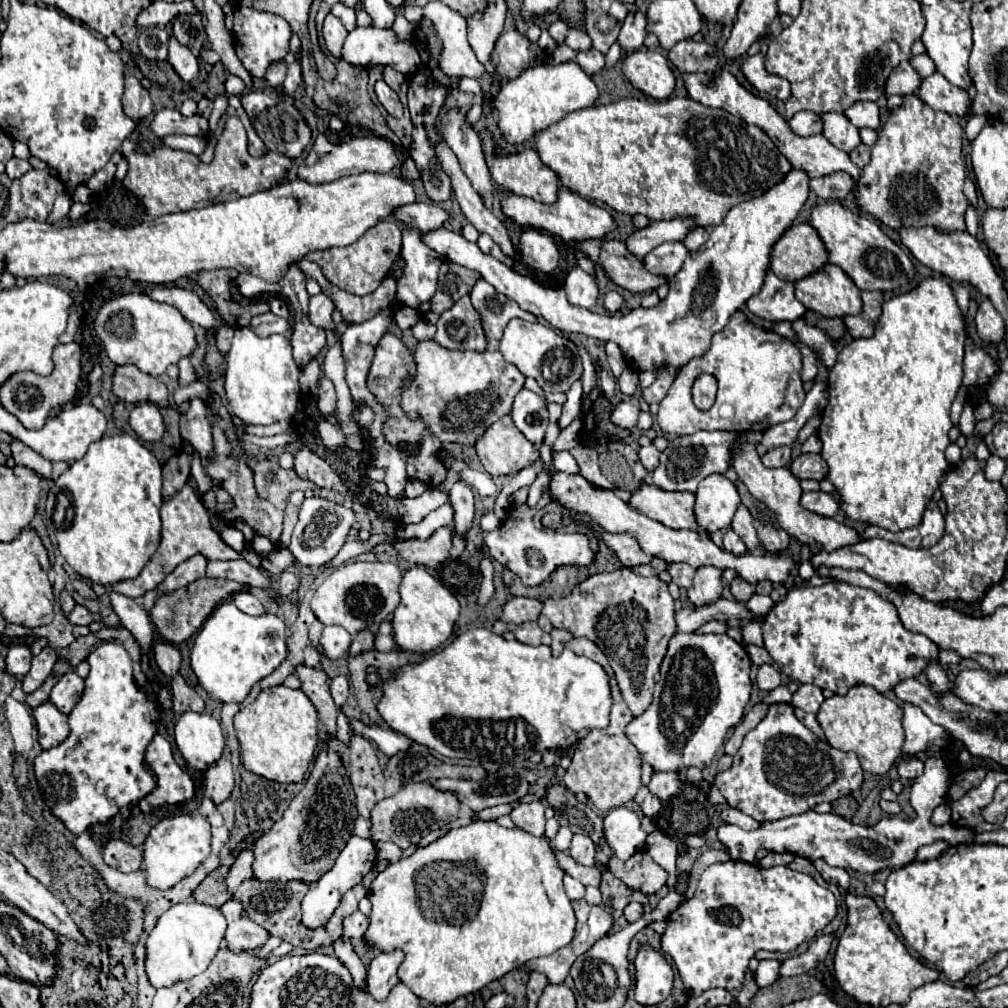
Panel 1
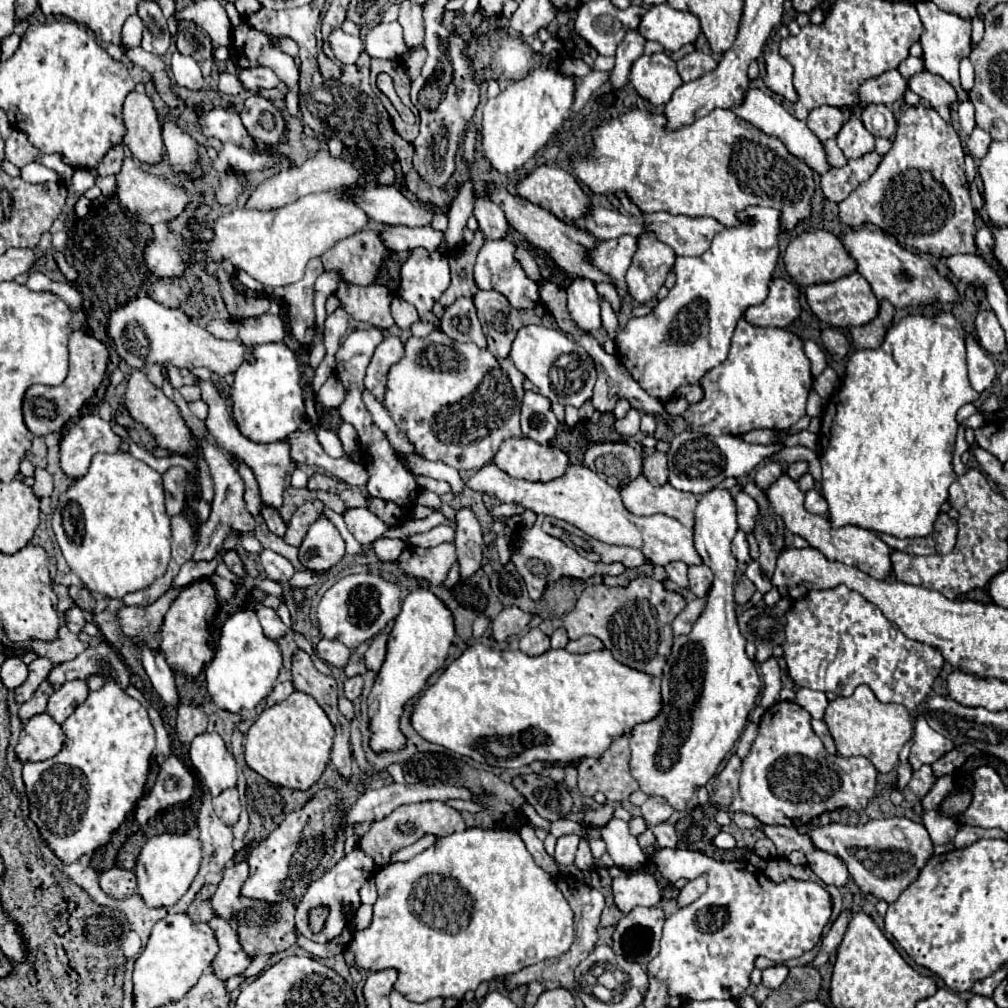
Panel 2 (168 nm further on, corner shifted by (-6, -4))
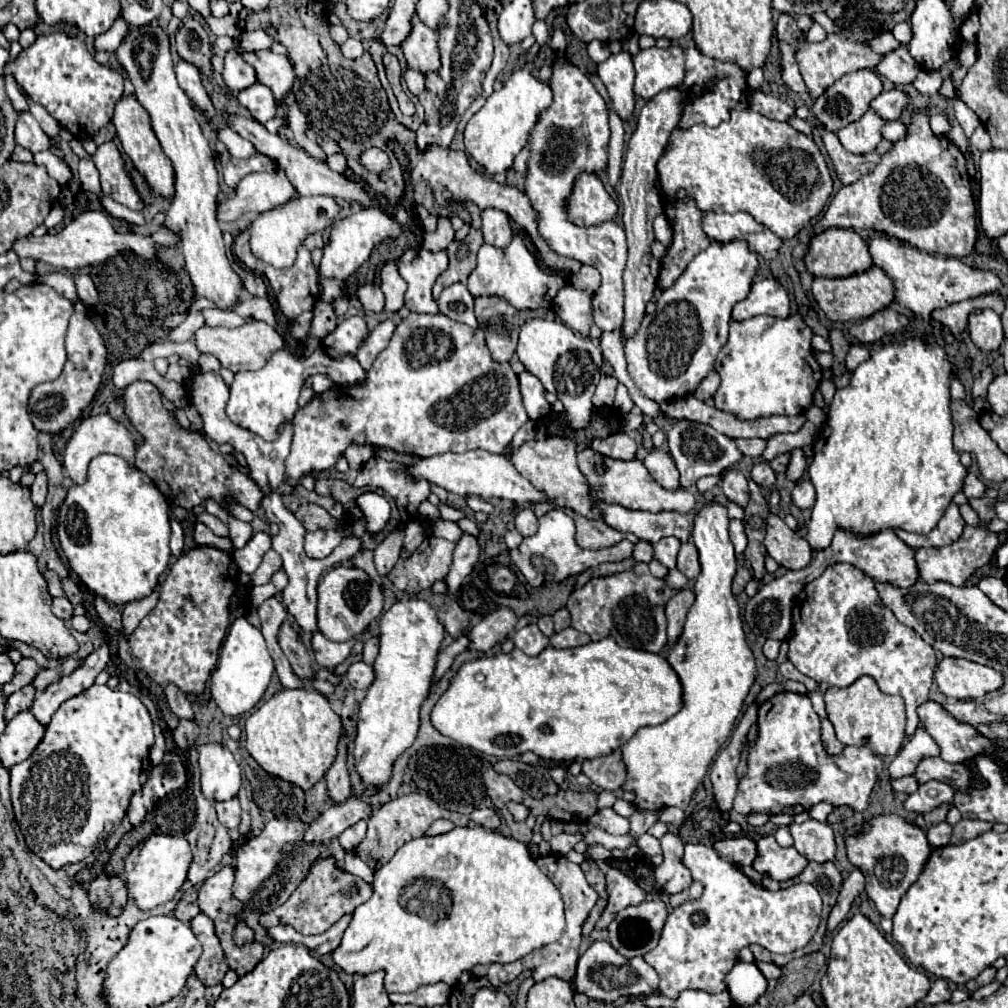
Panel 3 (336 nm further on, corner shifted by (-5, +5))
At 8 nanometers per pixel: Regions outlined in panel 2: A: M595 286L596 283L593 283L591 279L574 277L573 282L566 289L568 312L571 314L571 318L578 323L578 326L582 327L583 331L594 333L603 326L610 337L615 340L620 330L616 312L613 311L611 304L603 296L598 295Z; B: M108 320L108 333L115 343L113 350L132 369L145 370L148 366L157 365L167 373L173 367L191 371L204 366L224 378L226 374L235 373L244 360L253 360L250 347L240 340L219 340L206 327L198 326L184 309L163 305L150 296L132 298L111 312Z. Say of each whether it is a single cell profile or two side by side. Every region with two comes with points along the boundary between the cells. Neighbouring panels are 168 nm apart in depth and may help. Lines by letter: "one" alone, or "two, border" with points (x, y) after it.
A: two, border (600, 296), (598, 303), (602, 325)
B: one

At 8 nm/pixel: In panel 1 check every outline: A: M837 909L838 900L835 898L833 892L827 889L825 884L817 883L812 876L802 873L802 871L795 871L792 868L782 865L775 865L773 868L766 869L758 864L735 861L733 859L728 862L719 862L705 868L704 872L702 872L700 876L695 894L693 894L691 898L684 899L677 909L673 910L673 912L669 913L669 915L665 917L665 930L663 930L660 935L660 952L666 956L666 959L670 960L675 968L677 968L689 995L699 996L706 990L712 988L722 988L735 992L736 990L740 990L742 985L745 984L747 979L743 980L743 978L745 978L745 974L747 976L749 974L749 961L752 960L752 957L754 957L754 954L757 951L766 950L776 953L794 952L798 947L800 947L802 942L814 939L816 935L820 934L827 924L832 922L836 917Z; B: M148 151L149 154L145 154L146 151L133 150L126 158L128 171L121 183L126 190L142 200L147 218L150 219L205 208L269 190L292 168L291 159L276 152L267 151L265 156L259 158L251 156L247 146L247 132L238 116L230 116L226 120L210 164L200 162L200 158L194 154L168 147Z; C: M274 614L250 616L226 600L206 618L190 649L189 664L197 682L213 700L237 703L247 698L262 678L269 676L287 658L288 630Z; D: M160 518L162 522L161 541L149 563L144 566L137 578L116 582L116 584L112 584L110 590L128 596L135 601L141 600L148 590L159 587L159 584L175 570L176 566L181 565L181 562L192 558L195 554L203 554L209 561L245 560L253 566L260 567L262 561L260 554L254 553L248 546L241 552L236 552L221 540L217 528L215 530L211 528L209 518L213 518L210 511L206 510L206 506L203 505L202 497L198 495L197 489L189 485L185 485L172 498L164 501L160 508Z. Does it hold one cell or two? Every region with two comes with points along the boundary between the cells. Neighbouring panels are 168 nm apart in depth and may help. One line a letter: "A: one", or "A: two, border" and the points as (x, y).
A: one
B: one
C: one
D: one

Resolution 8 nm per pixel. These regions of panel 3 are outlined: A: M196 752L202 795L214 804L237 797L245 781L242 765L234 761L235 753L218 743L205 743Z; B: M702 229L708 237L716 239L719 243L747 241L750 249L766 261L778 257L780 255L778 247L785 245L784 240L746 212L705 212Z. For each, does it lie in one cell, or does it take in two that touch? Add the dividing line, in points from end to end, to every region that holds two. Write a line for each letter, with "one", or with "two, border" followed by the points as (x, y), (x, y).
A: one
B: one

